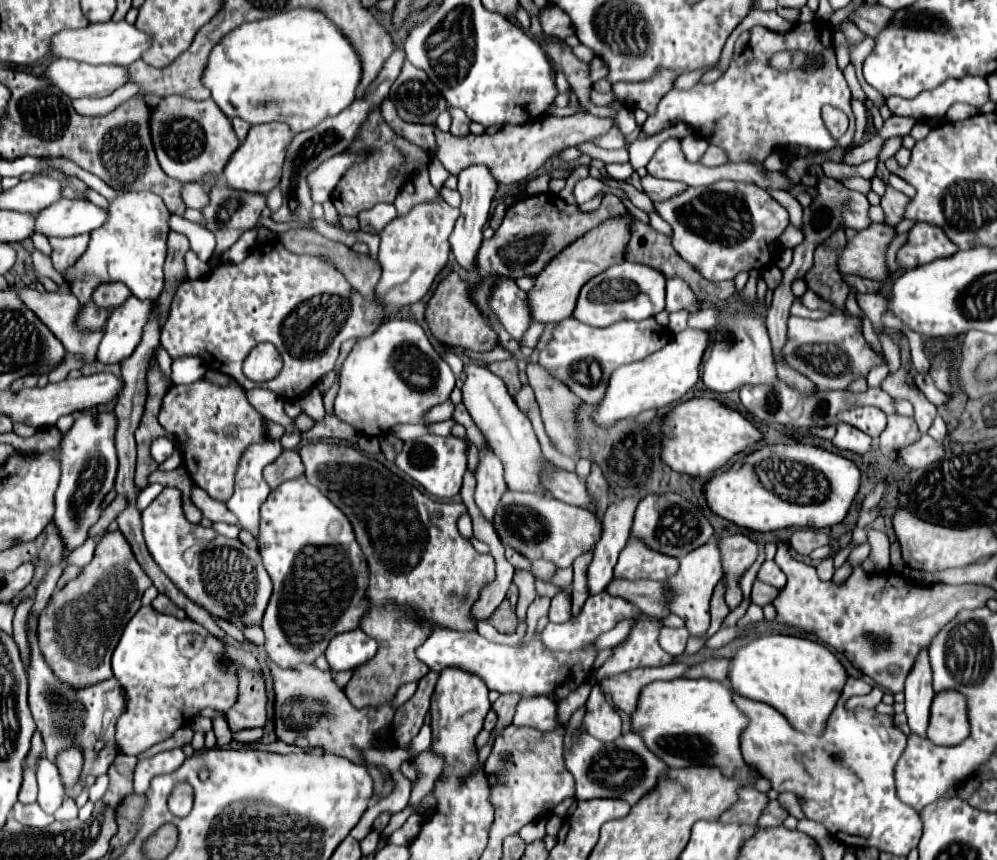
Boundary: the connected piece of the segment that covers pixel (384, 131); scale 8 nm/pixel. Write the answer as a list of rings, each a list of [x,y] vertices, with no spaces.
[[[374,110],[368,116],[360,130],[360,136],[356,138],[356,142],[352,142],[352,146],[368,146],[374,150],[374,154],[364,164],[352,166],[340,180],[340,186],[334,188],[332,202],[340,216],[358,216],[362,210],[370,210],[380,202],[394,202],[394,198],[398,196],[400,188],[404,186],[414,168],[414,160],[428,162],[428,154],[424,150],[412,146],[410,142],[406,142],[390,130],[390,126],[382,120],[380,110]]]

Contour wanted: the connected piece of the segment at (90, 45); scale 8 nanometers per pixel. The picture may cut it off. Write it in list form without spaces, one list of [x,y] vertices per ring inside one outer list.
[[[126,20],[120,22],[102,22],[88,24],[80,30],[64,30],[52,38],[52,56],[56,58],[72,58],[88,64],[122,64],[130,66],[134,60],[140,60],[142,54],[152,46],[152,36],[138,30],[134,24]]]

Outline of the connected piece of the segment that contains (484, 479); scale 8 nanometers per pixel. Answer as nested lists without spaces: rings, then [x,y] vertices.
[[[488,442],[478,452],[476,480],[478,480],[476,494],[474,494],[476,506],[482,510],[486,520],[490,520],[496,512],[500,496],[506,492],[508,486],[504,482],[504,466],[502,466],[500,458],[496,458],[496,454],[488,446]]]

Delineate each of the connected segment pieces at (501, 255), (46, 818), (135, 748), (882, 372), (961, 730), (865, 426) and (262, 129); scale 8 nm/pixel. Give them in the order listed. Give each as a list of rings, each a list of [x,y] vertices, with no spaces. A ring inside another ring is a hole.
[[[552,192],[522,198],[508,208],[504,222],[494,236],[482,242],[478,250],[478,272],[482,276],[502,274],[508,278],[536,276],[564,248],[582,238],[594,226],[600,226],[608,218],[616,216],[630,216],[630,212],[614,194],[606,194],[600,208],[594,212],[582,212],[576,204],[568,204]]]
[[[16,802],[12,808],[12,818],[16,818],[18,822],[26,824],[26,826],[34,826],[34,828],[46,828],[48,824],[52,824],[54,816],[46,814],[38,802],[34,804],[22,804]]]
[[[142,606],[134,614],[112,654],[114,676],[128,698],[128,708],[116,724],[116,742],[122,754],[138,756],[156,742],[170,738],[174,730],[190,724],[202,708],[226,712],[236,702],[234,670],[220,666],[218,654],[224,654],[222,642],[190,618],[178,620],[156,612],[152,606]],[[182,634],[190,634],[190,642],[198,644],[190,646],[190,650],[180,648],[178,638]],[[186,652],[192,652],[192,656],[186,656]]]
[[[886,364],[873,368],[867,376],[868,387],[880,387],[882,380],[889,374]]]
[[[942,690],[934,696],[934,716],[930,710],[928,738],[940,746],[960,744],[970,736],[968,698],[956,690]]]
[[[872,406],[846,410],[844,414],[838,416],[838,420],[856,426],[858,430],[866,432],[870,438],[878,438],[886,426],[886,414],[880,408],[872,408]]]
[[[280,122],[252,126],[246,140],[238,146],[238,150],[232,154],[232,158],[228,160],[228,164],[224,168],[224,174],[222,174],[224,184],[228,188],[240,190],[240,192],[260,192],[260,194],[270,192],[280,180],[284,152],[286,152],[286,146],[290,140],[292,140],[290,128]]]

